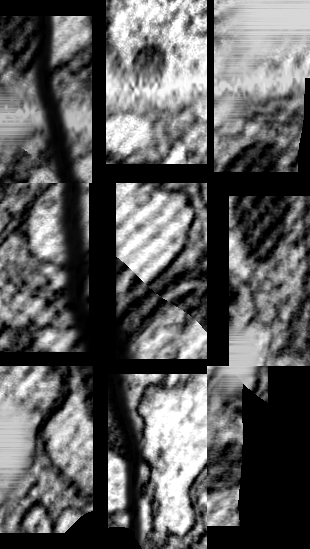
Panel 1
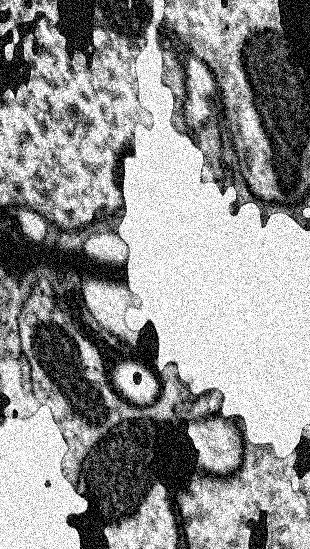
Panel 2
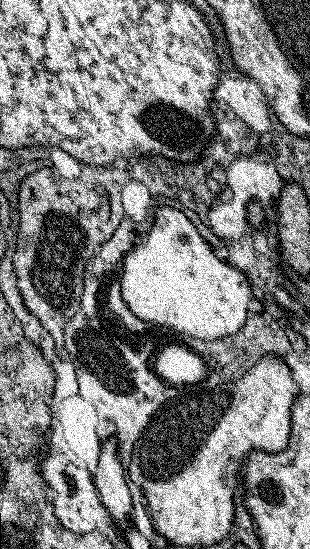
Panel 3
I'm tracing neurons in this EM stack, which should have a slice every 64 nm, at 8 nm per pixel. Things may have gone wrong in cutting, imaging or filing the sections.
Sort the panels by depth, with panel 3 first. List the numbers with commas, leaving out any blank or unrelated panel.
3, 2, 1

